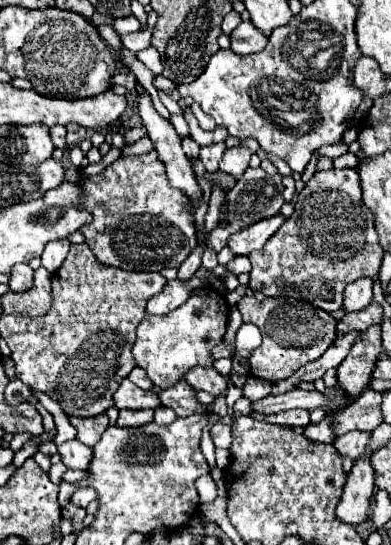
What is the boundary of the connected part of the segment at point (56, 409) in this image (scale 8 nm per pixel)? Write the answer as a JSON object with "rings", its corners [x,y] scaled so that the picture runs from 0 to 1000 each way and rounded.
{"rings":[[[82,717],[82,721],[102,732],[102,739],[107,739],[107,743],[133,758],[133,765],[138,765],[138,776],[143,776],[138,813],[153,817],[153,813],[164,813],[164,809],[174,809],[174,806],[189,806],[189,802],[194,802],[194,787],[179,780],[174,765],[169,765],[169,758],[153,750],[153,743],[148,743],[143,736],[133,736],[118,721],[102,721],[102,717]]]}

